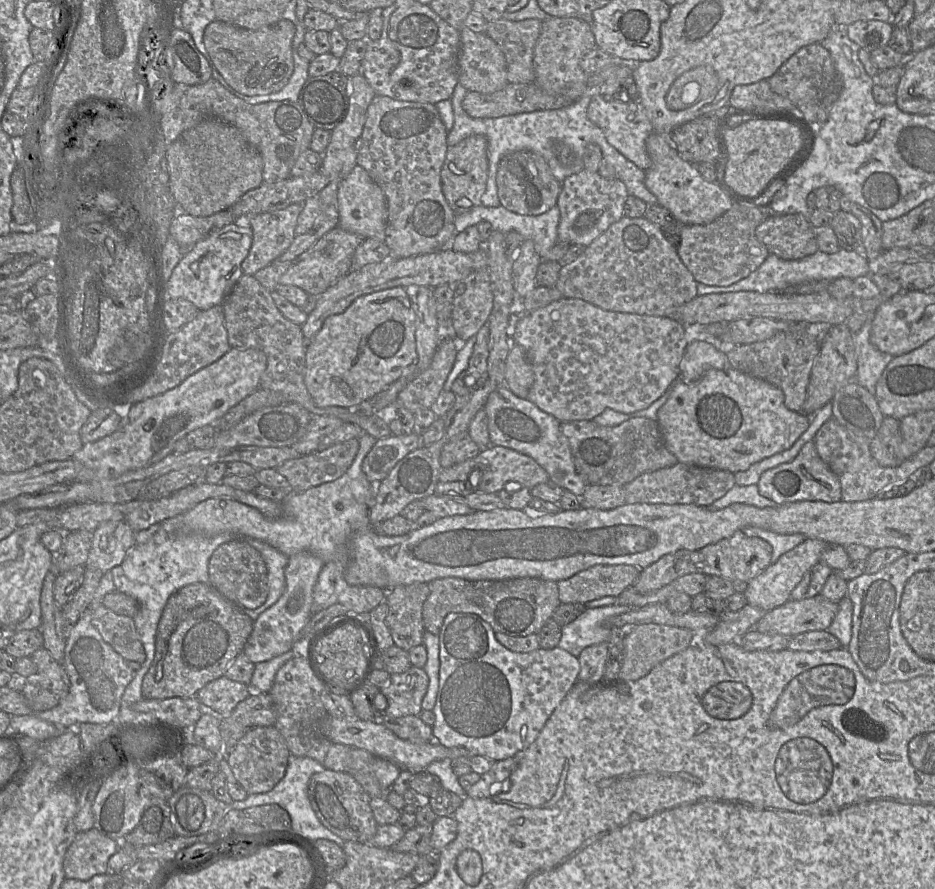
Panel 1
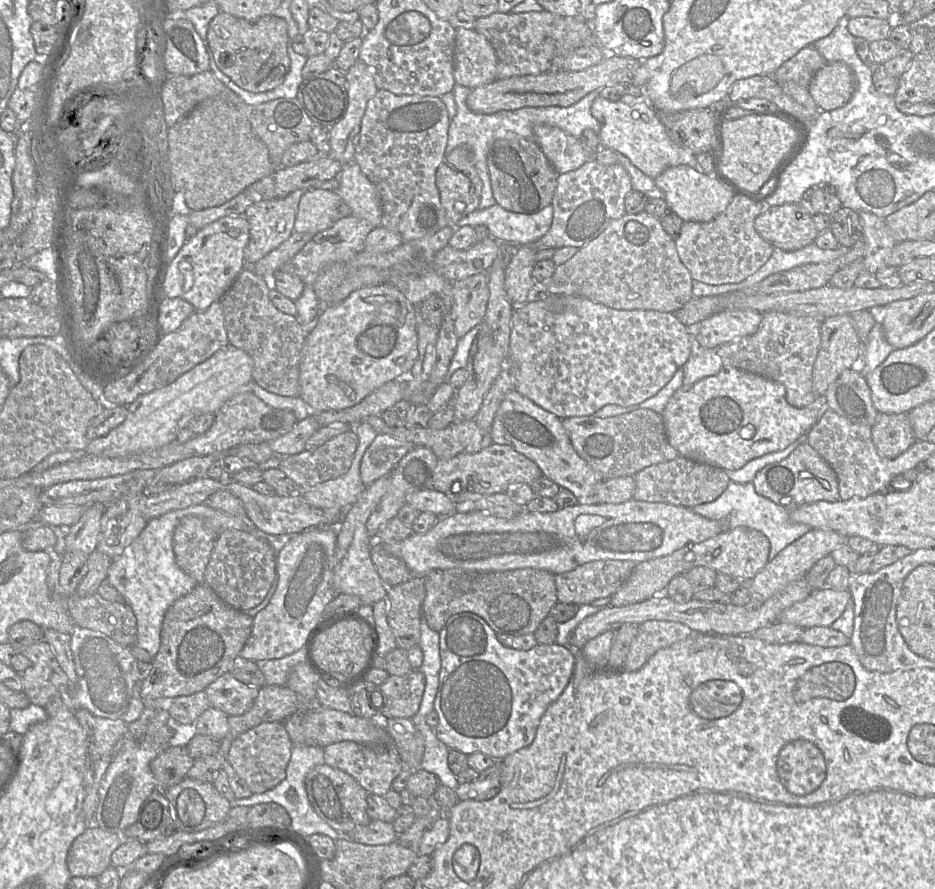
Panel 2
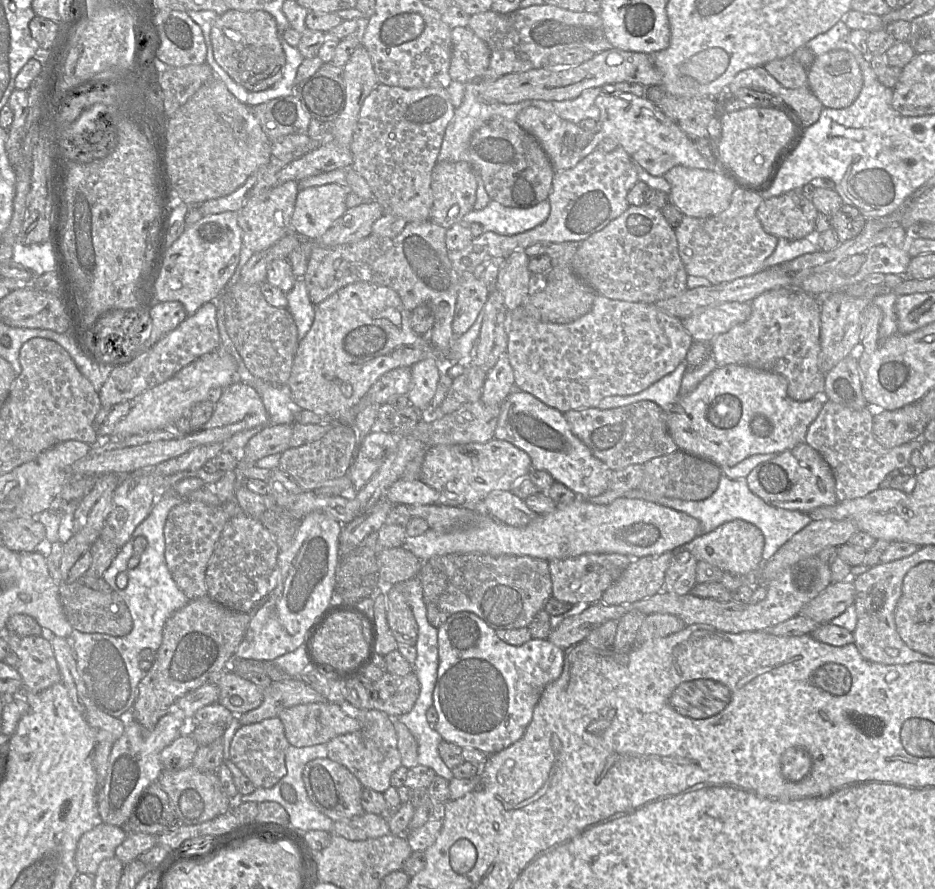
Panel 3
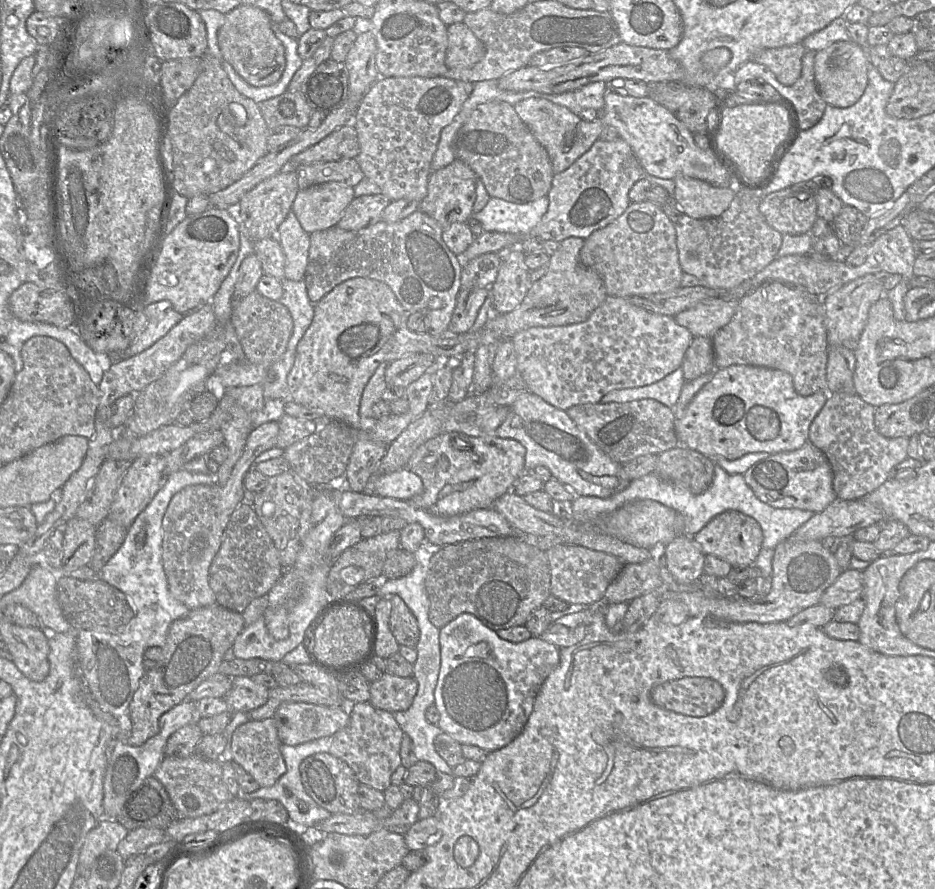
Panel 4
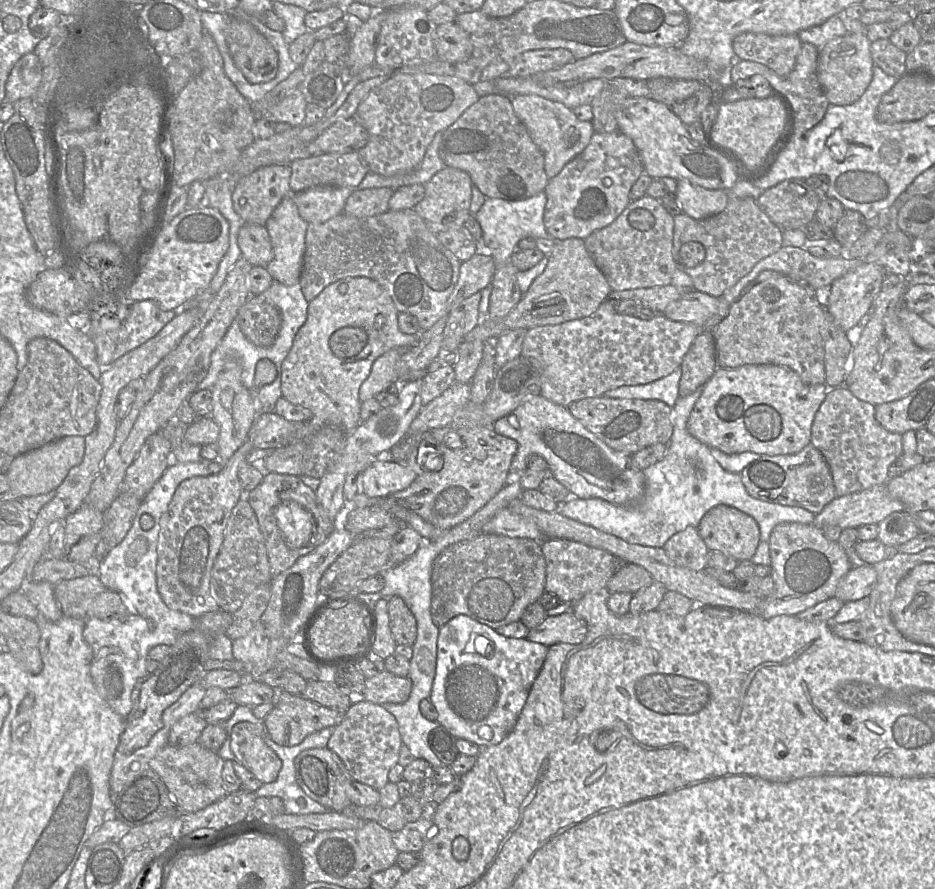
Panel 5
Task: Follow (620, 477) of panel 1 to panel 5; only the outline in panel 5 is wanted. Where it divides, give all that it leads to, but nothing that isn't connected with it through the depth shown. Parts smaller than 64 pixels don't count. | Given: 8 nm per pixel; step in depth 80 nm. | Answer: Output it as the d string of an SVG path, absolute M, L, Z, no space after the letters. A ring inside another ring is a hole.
M602 395L575 401L567 408L577 420L611 449L626 455L633 455L657 443L668 445L672 437L673 408L660 400L620 399Z

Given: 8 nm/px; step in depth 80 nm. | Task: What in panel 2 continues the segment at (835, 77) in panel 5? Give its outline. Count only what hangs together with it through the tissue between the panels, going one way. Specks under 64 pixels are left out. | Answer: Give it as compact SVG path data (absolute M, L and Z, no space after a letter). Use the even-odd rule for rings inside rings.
M831 62L813 77L808 90L820 110L832 111L843 107L852 97L856 79L844 62Z

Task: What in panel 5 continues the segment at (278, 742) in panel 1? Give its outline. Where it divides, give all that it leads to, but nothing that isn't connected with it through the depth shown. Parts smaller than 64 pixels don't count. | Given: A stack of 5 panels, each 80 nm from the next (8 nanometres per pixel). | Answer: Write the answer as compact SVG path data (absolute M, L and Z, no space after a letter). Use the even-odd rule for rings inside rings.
M238 722L231 732L231 750L235 760L263 783L270 783L277 779L282 760L265 743L264 731L264 722Z

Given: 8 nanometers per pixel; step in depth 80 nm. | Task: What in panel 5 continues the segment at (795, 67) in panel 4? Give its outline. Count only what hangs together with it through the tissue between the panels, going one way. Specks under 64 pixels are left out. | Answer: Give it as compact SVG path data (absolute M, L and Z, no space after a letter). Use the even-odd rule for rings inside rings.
M743 32L733 39L732 46L739 59L761 63L779 76L787 76L795 67L802 42L798 34Z

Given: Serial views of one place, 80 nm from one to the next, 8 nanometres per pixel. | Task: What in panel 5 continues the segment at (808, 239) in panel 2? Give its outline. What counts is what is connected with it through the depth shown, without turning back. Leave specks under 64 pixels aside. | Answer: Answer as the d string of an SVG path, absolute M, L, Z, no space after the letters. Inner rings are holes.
M788 179L763 191L758 206L782 230L805 229L823 195L802 179Z

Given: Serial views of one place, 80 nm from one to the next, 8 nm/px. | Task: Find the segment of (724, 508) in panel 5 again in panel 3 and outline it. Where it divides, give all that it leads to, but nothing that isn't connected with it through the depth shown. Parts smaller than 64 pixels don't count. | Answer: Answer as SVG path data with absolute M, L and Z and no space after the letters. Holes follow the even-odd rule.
M735 519L726 522L716 529L701 533L688 544L687 549L697 561L705 561L718 567L723 572L748 575L758 572L762 566L762 553L765 539L759 528L750 522Z

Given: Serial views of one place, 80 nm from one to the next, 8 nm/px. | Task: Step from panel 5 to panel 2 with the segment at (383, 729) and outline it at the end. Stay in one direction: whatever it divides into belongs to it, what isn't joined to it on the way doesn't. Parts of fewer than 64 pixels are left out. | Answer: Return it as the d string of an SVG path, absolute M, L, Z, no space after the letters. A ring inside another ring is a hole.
M340 741L323 748L325 763L340 769L356 779L368 792L384 796L391 789L392 781L403 770L403 762L394 743L360 744L354 741Z

